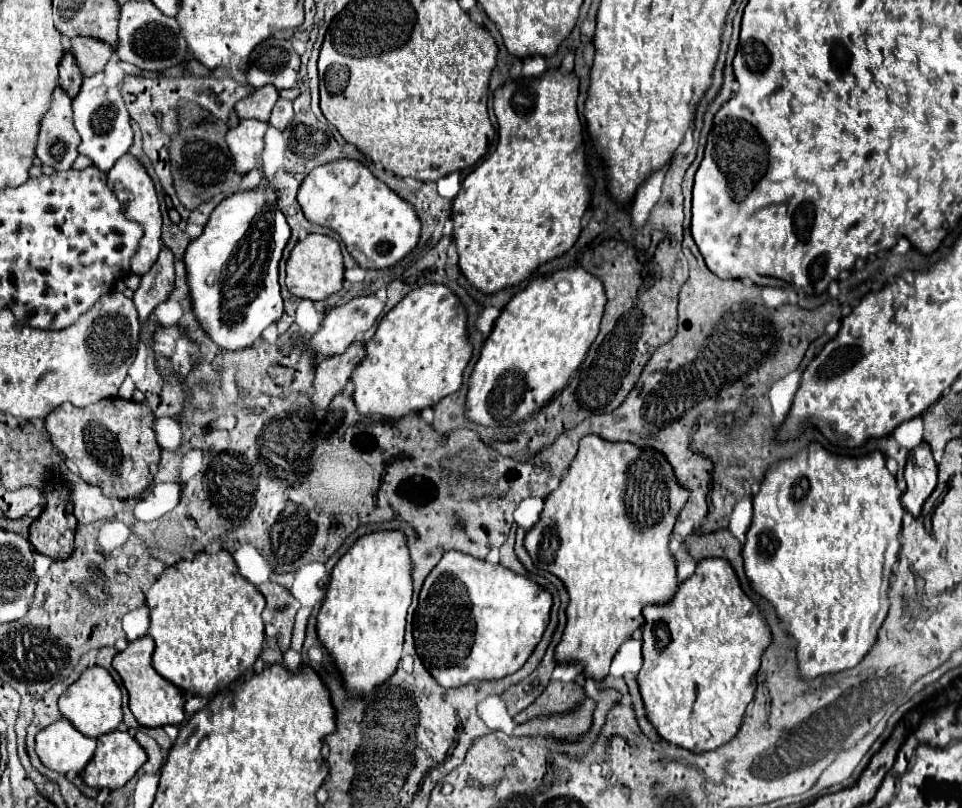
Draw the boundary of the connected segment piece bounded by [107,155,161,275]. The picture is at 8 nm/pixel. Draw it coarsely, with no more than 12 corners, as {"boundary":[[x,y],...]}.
{"boundary":[[123,155],[107,173],[123,215],[143,227],[131,271],[161,249],[161,211],[143,165]]}

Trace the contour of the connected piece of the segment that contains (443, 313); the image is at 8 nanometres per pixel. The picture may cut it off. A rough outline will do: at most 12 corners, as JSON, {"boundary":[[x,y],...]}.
{"boundary":[[407,293],[353,371],[363,415],[403,417],[461,389],[467,311]]}

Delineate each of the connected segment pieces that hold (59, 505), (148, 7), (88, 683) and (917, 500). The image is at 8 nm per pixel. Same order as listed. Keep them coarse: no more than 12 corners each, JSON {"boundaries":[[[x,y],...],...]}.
{"boundaries":[[[63,485],[29,527],[35,551],[69,559],[77,519]],[[121,5],[117,55],[143,71],[187,57],[177,21]],[[101,665],[87,667],[59,709],[87,737],[123,721],[121,689]],[[919,443],[905,465],[901,501],[915,517],[937,485],[931,447]]]}

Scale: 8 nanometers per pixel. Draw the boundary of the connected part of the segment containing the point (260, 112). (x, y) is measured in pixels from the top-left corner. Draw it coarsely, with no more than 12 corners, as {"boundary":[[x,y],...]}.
{"boundary":[[275,85],[255,89],[235,105],[241,119],[269,121]]}

